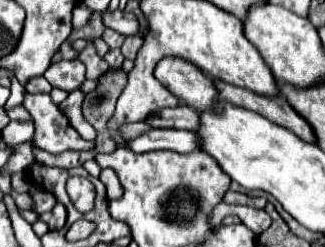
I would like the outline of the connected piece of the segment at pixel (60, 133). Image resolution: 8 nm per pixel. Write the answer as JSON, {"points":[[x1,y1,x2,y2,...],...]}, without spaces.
{"points":[[25,94,23,106,35,122,33,146,49,154,63,154,67,150,83,152,95,148,93,142,87,142,77,134,77,130,61,114,59,106,53,104,49,94]]}

